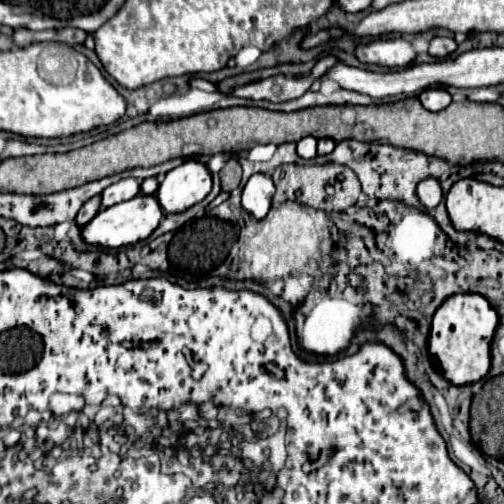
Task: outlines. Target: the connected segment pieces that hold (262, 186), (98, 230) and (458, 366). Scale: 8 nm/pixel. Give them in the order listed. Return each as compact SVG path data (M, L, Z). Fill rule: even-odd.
M253 175L247 185L243 187L243 197L241 197L241 207L257 221L261 221L269 207L271 207L271 199L275 195L275 185L271 181L271 177L267 175Z
M137 195L125 203L117 203L113 207L107 207L105 211L99 211L95 215L95 219L91 219L85 227L83 227L83 241L95 247L107 247L107 249L119 249L125 245L133 245L137 241L147 239L159 225L159 221L163 219L163 211L161 205L157 203L155 195Z
M459 293L443 301L443 305L433 315L431 333L429 333L429 353L439 359L443 377L447 381L451 381L453 385L467 385L487 375L491 367L489 345L497 323L499 323L499 315L483 295Z

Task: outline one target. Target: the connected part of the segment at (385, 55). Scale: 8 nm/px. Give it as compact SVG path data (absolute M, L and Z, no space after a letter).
M395 37L395 39L377 39L367 45L359 45L355 49L355 57L361 63L383 65L389 69L405 69L413 65L413 61L417 59L417 51L411 45L411 41Z

